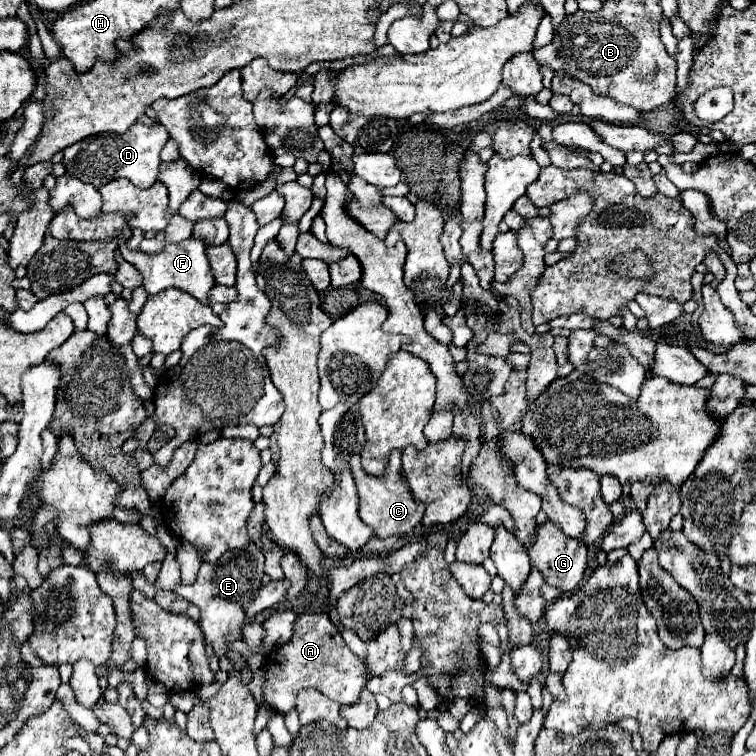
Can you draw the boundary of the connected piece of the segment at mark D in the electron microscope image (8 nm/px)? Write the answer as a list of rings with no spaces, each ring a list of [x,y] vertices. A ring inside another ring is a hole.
[[[136,121],[124,135],[92,135],[84,141],[78,141],[76,145],[64,149],[64,167],[68,175],[78,177],[84,183],[94,185],[96,189],[102,187],[108,181],[126,177],[136,187],[150,187],[158,179],[158,167],[160,167],[160,151],[168,141],[168,133],[162,125],[148,127],[140,121]]]

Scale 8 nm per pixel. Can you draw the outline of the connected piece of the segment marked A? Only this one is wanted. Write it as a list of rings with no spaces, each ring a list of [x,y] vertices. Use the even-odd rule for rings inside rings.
[[[326,613],[300,615],[294,625],[292,639],[266,653],[264,675],[264,699],[278,713],[292,711],[298,691],[308,687],[320,689],[326,697],[340,705],[352,705],[358,701],[362,687],[368,683],[364,661],[346,647],[342,635]]]

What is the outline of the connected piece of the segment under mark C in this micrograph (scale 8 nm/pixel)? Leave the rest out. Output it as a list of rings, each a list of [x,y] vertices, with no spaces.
[[[392,451],[390,453],[388,467],[386,467],[384,475],[380,475],[380,477],[368,475],[362,469],[360,455],[354,455],[350,459],[350,467],[352,467],[352,473],[354,473],[356,487],[358,487],[358,497],[360,497],[358,515],[360,515],[360,519],[366,525],[370,525],[374,529],[374,535],[376,537],[386,539],[386,537],[392,537],[392,535],[408,535],[408,533],[412,533],[412,529],[416,525],[420,525],[422,515],[424,515],[424,505],[422,505],[420,499],[414,497],[414,493],[410,491],[408,481],[404,479],[400,451]]]

